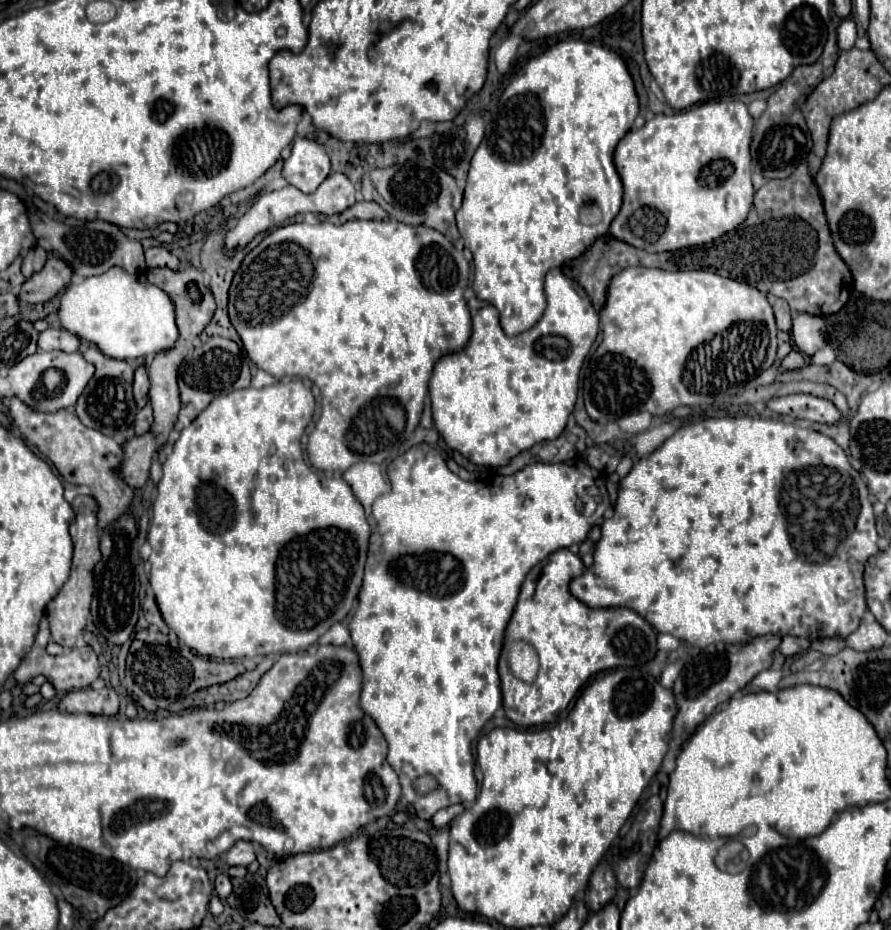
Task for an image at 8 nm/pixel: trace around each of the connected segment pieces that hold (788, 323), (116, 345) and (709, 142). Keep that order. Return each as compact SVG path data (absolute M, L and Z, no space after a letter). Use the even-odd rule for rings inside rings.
M774 298L774 300L772 300L772 308L774 308L774 314L776 314L776 324L778 324L778 328L784 330L784 332L790 332L790 328L792 328L792 318L790 318L788 302L782 300L782 298Z
M110 268L100 276L70 284L58 308L60 326L78 338L100 348L102 354L120 360L136 360L174 346L178 328L174 322L174 304L164 290L150 284L146 274L128 274L122 268Z
M740 100L704 102L666 116L656 114L642 128L630 130L616 146L614 162L624 184L624 202L620 214L612 220L608 232L630 246L646 252L680 250L700 246L742 224L752 208L754 188L750 170L750 140L754 120Z

